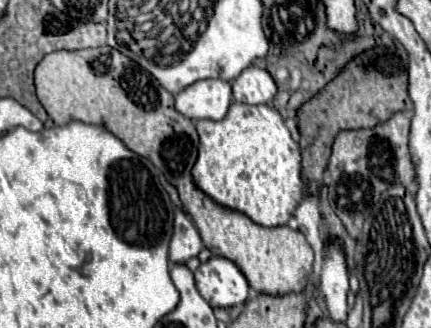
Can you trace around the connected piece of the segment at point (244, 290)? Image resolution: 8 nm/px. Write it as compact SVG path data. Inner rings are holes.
M212 257L194 271L198 293L216 307L242 305L248 297L248 281L240 269L224 257Z

